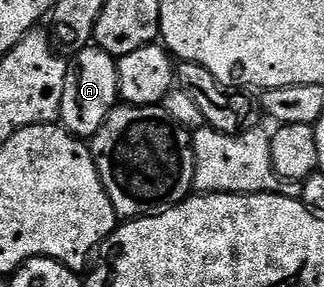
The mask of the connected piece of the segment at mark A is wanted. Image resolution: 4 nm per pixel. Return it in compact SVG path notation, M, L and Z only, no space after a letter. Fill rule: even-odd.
M93 44L78 52L71 59L66 89L62 92L62 108L60 122L65 130L75 134L81 140L91 139L102 128L108 118L108 113L116 109L120 93L118 92L117 59Z

